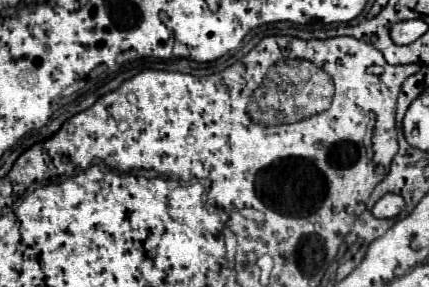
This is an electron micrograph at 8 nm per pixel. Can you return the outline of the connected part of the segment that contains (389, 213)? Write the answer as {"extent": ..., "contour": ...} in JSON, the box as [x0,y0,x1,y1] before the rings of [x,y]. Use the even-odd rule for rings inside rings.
{"extent":[371,194,405,218],"contour":[[[385,194],[381,200],[377,200],[371,212],[375,218],[395,218],[401,214],[403,208],[405,208],[405,202],[399,194]]]}

